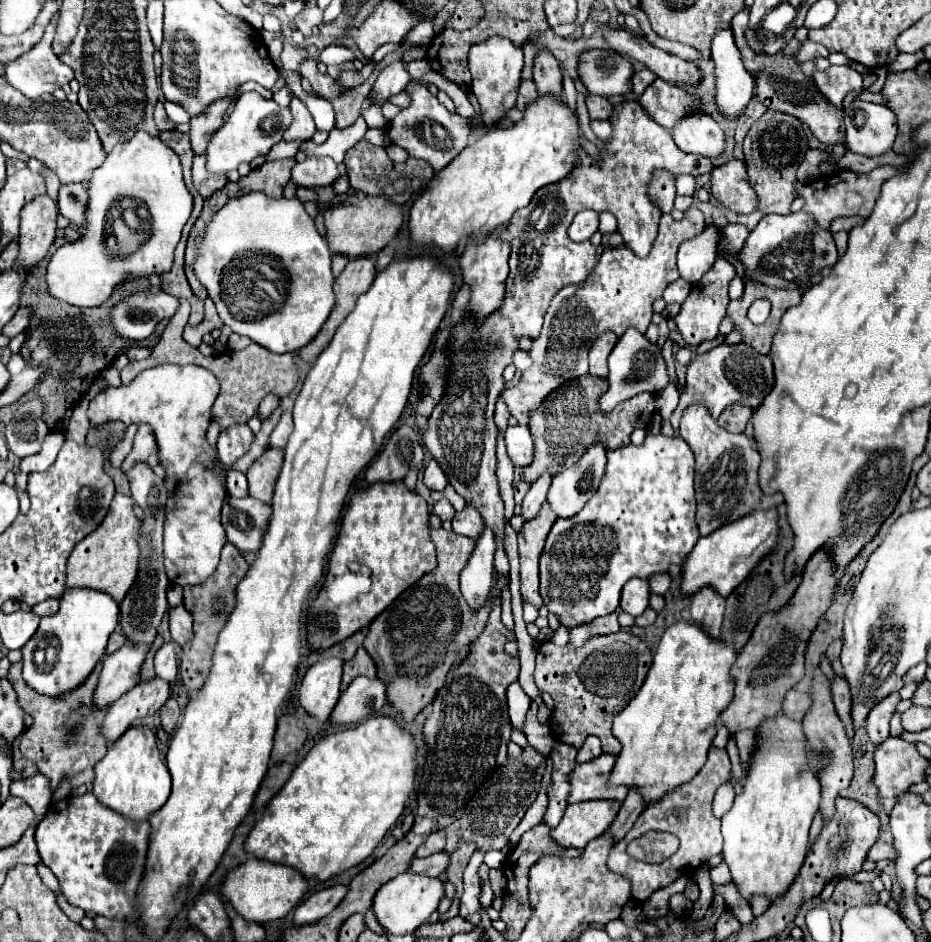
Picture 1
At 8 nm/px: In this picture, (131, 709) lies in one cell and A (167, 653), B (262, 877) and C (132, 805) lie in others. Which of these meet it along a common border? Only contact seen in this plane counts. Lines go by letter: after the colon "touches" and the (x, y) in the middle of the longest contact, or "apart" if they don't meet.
A: touches (163, 678)
B: apart
C: touches (124, 732)

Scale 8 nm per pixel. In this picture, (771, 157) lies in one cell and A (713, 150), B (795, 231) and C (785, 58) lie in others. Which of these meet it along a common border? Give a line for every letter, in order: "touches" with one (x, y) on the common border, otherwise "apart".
A: apart
B: touches (777, 213)
C: touches (786, 113)

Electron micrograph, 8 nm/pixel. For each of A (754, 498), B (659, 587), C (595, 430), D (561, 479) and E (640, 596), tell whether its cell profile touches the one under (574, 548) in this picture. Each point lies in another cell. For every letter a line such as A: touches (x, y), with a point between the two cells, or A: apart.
A: touches (693, 481)
B: touches (657, 574)
C: touches (618, 448)
D: touches (594, 491)
E: touches (626, 583)

